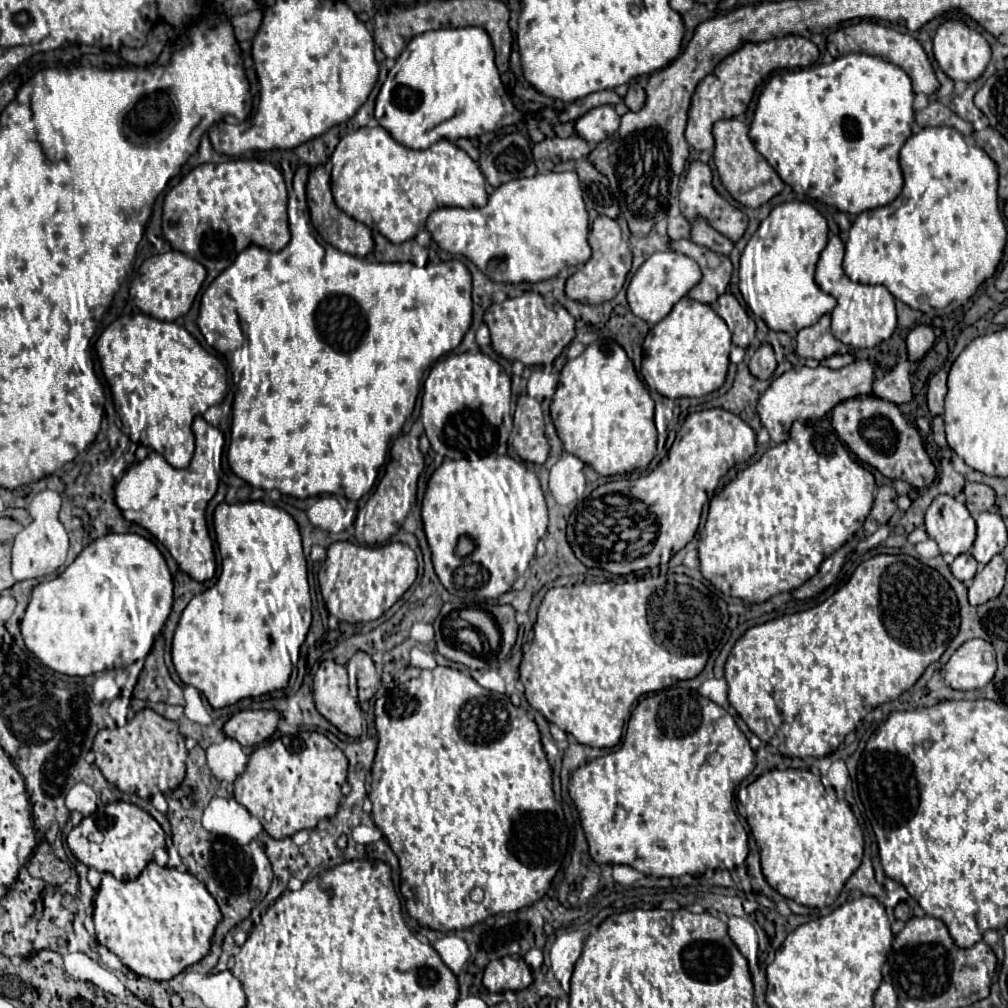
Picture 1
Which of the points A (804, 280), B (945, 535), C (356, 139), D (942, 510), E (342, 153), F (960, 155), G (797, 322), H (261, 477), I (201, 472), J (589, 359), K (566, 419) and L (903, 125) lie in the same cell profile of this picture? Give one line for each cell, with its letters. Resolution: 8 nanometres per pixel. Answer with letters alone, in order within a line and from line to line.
A G
B D
C E
F
H
I
J K
L

